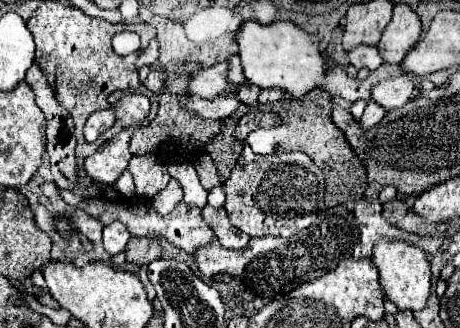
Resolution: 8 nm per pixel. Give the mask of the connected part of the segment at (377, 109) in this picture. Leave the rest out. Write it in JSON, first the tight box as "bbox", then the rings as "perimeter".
{"bbox":[361,102,387,126],"perimeter":[[[369,102],[367,104],[367,108],[365,108],[365,112],[363,112],[363,118],[361,118],[361,126],[375,126],[375,124],[379,124],[379,120],[383,118],[387,114],[387,110],[383,110],[377,102]]]}

